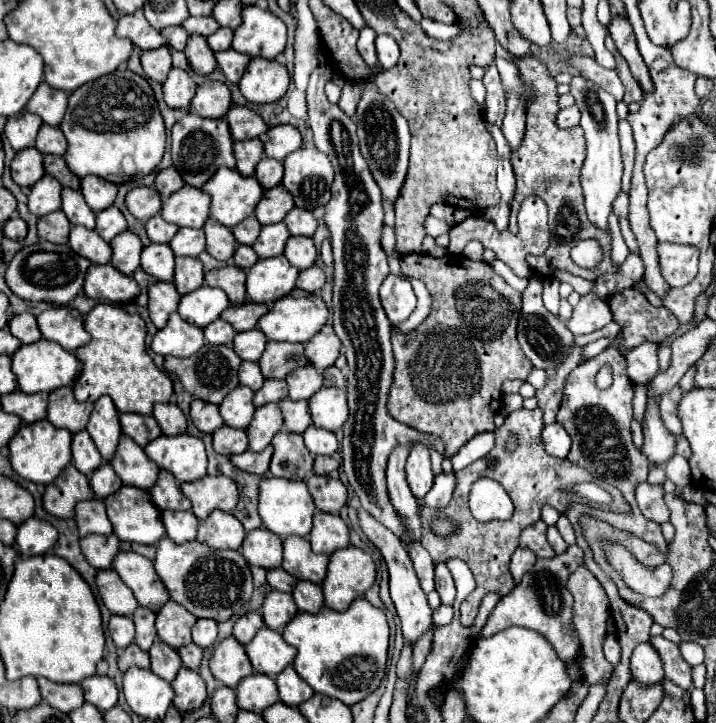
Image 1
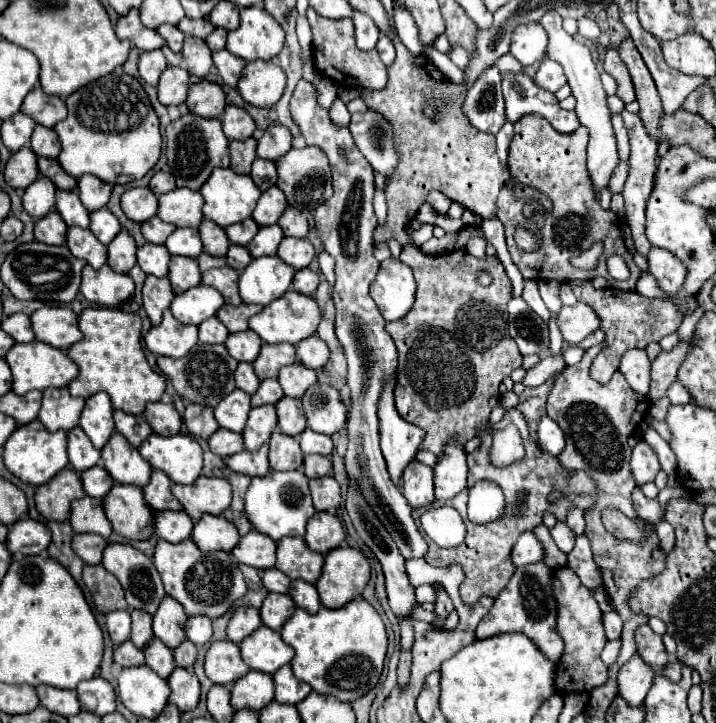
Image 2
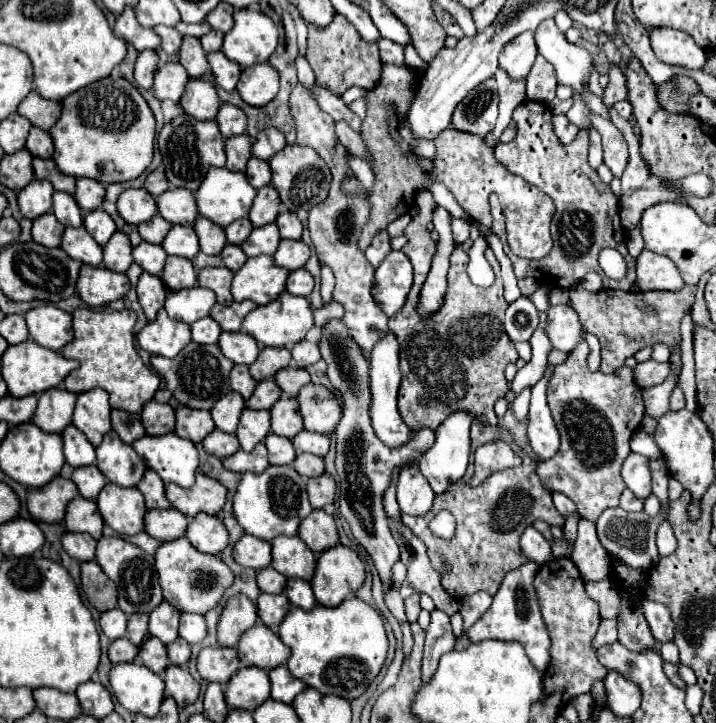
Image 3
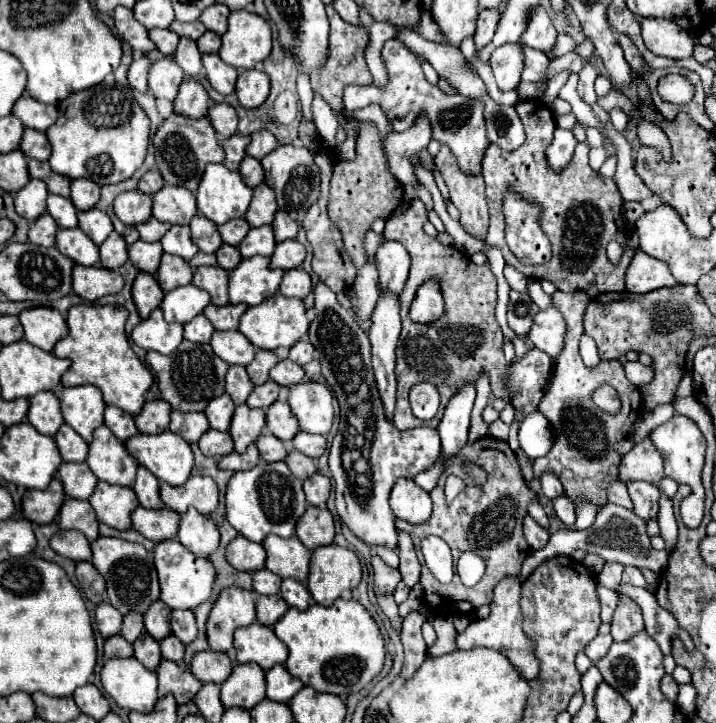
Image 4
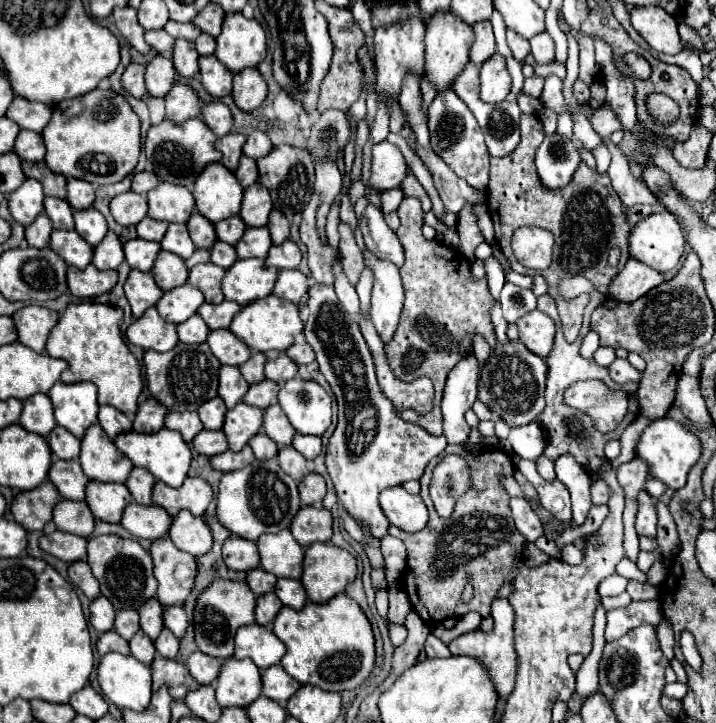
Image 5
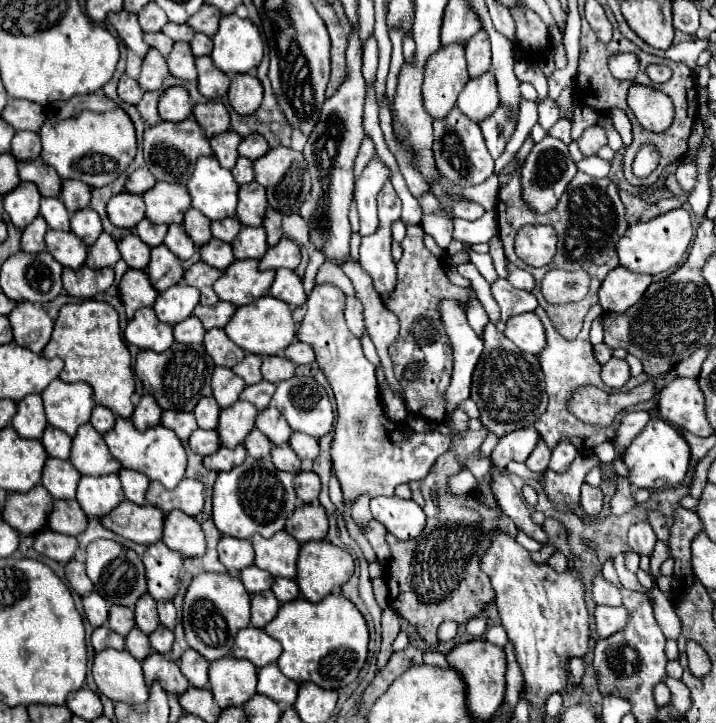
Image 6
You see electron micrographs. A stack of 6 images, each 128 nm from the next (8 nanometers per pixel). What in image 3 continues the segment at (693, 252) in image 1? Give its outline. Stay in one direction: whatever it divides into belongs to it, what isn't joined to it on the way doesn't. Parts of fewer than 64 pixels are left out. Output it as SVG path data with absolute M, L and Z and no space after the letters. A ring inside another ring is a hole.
M650 250L636 258L636 286L640 290L680 290L684 280L672 260ZM684 316L682 320L682 372L678 376L678 384L686 396L686 408L696 410L696 384L694 384L694 352L692 352L692 320Z

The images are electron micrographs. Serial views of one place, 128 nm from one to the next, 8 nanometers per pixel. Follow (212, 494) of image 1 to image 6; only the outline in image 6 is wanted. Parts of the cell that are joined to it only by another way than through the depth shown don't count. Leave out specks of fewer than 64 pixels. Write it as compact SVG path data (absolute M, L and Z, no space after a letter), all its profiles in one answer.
M184 478L174 490L162 488L160 482L150 482L146 492L146 502L158 506L164 514L172 510L182 510L188 516L196 516L204 506L204 484L198 480Z

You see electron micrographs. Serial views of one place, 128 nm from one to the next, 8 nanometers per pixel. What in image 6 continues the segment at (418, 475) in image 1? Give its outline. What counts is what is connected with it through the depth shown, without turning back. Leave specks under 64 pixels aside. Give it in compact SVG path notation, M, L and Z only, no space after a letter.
M376 496L370 500L370 512L374 520L398 540L416 538L426 524L424 510L414 500L402 500L398 496Z

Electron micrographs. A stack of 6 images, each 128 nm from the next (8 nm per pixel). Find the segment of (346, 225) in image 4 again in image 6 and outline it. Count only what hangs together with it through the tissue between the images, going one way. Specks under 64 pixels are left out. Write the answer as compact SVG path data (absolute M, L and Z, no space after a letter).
M348 258L348 262L344 264L344 272L346 272L346 276L354 282L354 286L356 286L356 298L358 298L358 300L362 302L362 306L364 306L366 330L368 330L368 336L370 336L370 340L374 342L374 346L376 346L376 350L378 350L378 356L380 356L380 360L382 360L388 386L390 386L396 394L402 394L398 380L394 378L392 360L390 360L390 354L388 354L390 344L394 344L396 338L398 338L400 324L398 324L396 316L382 306L382 300L380 300L378 292L374 290L372 280L370 280L368 272L364 272L364 268L360 268L358 264L352 262L352 258Z

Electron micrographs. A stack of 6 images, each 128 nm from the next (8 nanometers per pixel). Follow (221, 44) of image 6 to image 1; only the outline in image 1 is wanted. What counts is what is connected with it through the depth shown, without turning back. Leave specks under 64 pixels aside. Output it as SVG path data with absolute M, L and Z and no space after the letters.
M244 6L242 24L234 30L232 48L250 58L276 58L286 46L286 24L270 10Z

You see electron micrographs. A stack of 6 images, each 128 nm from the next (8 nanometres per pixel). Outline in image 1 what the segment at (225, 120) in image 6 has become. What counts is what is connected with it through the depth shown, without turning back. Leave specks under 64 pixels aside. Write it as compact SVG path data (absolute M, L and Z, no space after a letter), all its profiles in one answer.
M232 106L226 114L226 122L230 124L230 134L234 140L258 138L268 130L266 122L246 106Z

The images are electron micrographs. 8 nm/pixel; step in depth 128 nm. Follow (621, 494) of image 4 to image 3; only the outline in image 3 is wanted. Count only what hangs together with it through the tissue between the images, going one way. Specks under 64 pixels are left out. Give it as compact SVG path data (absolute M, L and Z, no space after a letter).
M626 488L620 496L620 508L628 510L628 512L642 512L644 510L644 502L636 500L636 496Z

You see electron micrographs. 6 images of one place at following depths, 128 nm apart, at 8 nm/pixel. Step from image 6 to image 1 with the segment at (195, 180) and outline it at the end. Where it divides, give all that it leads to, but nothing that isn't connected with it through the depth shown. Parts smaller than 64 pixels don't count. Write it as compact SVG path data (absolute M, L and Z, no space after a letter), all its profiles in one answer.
M220 168L202 190L212 198L210 216L228 228L252 216L264 192L254 176L240 176L232 168Z

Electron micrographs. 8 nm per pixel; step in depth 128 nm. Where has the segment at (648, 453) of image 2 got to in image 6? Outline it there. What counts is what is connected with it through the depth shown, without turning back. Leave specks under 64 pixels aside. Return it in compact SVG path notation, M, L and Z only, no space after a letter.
M638 522L628 530L628 546L638 556L652 556L656 534L648 522Z

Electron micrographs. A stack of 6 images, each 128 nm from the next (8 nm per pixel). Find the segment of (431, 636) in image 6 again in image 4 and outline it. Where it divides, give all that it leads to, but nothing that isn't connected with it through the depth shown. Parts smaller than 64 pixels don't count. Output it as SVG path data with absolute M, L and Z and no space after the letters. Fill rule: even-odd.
M476 440L474 444L466 444L460 450L460 462L454 460L452 466L444 468L444 476L448 474L456 474L460 478L464 478L468 484L466 488L454 498L452 504L446 506L444 500L444 484L436 484L436 488L430 492L432 496L432 516L428 522L424 524L408 524L404 520L396 520L396 530L402 530L406 534L410 534L416 554L422 562L422 574L420 574L420 584L422 588L426 588L428 592L434 592L446 600L452 602L468 602L472 608L478 608L482 604L490 604L492 600L492 590L494 586L504 578L504 576L512 576L520 572L520 566L524 562L524 558L528 556L528 544L522 536L522 518L528 512L528 504L532 500L536 500L536 494L526 486L524 476L520 472L516 454L508 448L508 450L498 450L498 448L484 448L484 440ZM462 460L472 460L474 464L482 466L488 474L488 480L482 488L476 488L472 484L472 480L462 472ZM428 534L434 534L438 538L442 538L450 550L452 550L452 558L460 558L462 552L470 550L476 552L484 562L486 562L486 574L482 576L482 580L478 582L478 586L474 588L466 588L462 586L458 574L454 574L454 580L450 584L440 584L426 568L422 552L420 552L420 542L422 538L426 538Z

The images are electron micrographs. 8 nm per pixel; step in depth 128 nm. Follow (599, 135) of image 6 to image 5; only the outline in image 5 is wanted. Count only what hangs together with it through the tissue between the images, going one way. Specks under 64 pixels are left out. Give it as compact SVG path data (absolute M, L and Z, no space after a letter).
M602 106L602 108L596 108L596 112L592 114L592 128L602 136L602 138L610 138L610 134L616 130L616 128L620 128L620 122L616 120L616 116L614 116L614 112L610 110L610 108L606 108L606 106Z

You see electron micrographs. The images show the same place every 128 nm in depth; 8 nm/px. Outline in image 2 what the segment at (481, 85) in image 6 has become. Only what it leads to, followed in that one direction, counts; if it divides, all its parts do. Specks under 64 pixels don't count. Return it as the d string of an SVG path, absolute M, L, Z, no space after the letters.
M538 22L522 24L512 34L510 54L524 68L528 68L528 66L532 66L532 64L536 64L536 62L540 62L544 58L546 44L548 44L548 36L546 36L544 28Z

